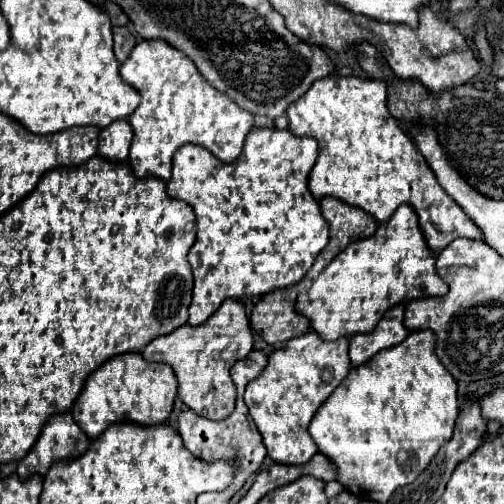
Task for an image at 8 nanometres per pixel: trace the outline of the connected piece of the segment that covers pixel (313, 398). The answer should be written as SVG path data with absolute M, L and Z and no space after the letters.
M308 331L300 337L294 337L292 341L286 343L286 347L274 351L270 355L268 367L264 373L256 379L250 381L244 393L244 401L248 405L248 411L258 425L258 431L264 437L264 445L268 449L268 457L276 463L282 465L304 465L308 459L312 459L318 453L316 443L312 441L308 433L308 425L320 405L334 393L334 389L342 383L342 379L350 371L350 357L348 357L348 339L336 339L336 341L324 341L318 337L318 333Z

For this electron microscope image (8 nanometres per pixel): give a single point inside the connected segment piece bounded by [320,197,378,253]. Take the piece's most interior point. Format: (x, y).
(346, 222)

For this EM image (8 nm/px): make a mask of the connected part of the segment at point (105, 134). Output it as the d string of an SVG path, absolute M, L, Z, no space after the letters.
M114 121L108 125L108 129L100 131L100 143L98 143L98 157L126 163L128 151L132 143L132 127L128 121Z

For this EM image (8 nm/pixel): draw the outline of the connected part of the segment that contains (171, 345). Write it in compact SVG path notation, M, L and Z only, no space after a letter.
M228 299L204 325L192 327L186 323L180 329L150 341L142 351L142 357L150 363L168 363L174 369L178 397L188 409L206 419L224 419L236 405L236 387L230 369L252 351L252 343L252 329L244 305L238 299Z

